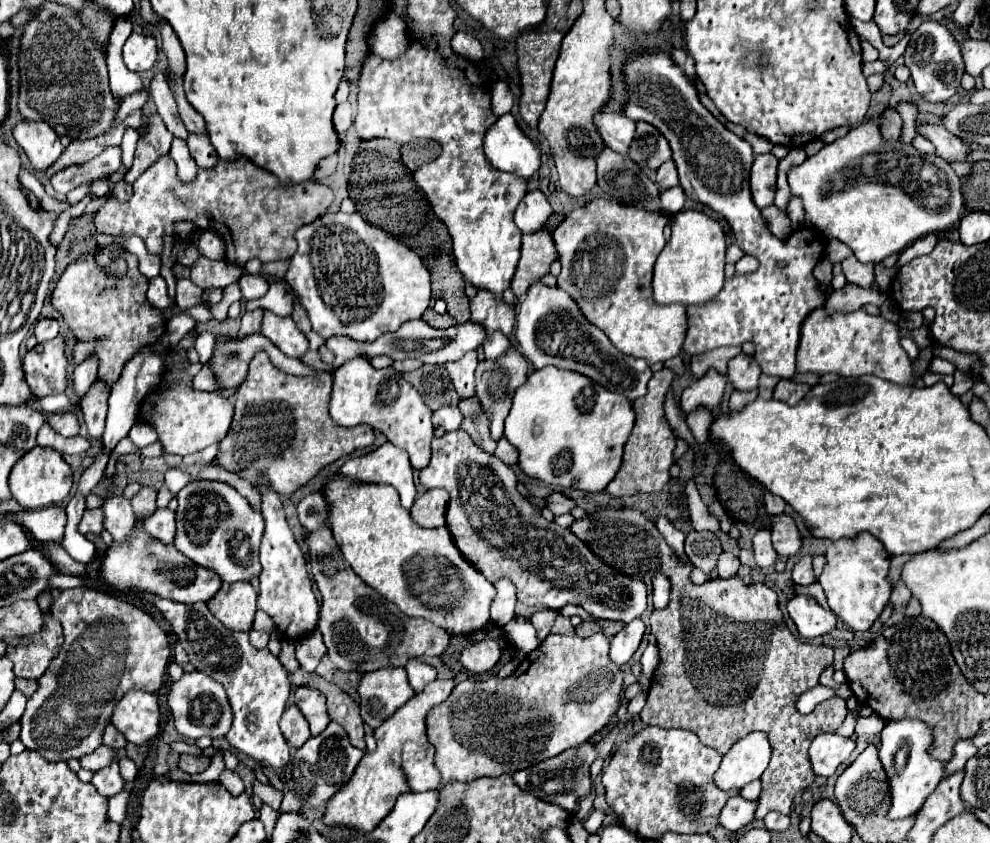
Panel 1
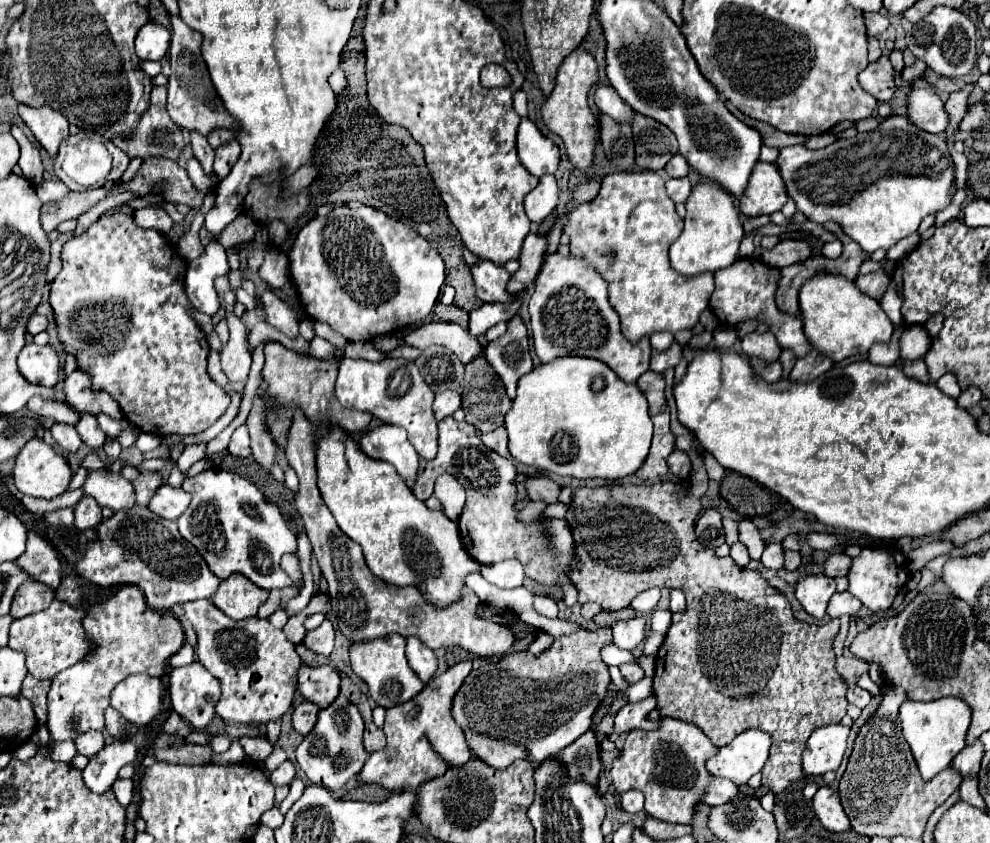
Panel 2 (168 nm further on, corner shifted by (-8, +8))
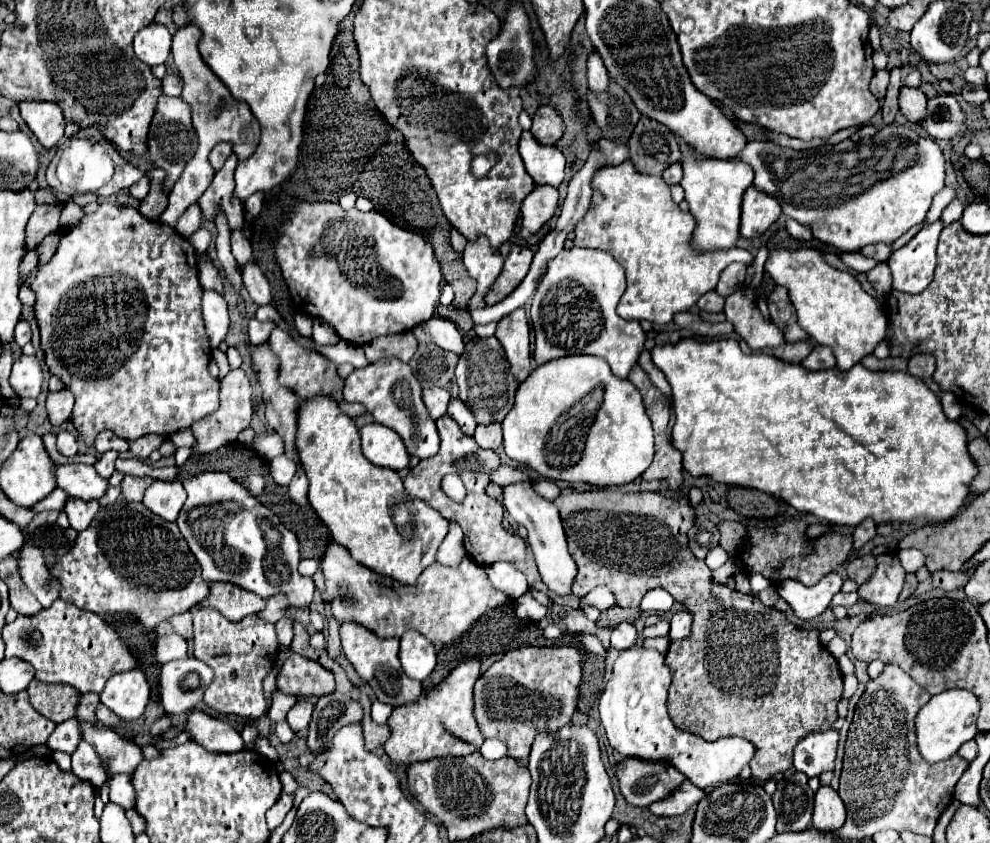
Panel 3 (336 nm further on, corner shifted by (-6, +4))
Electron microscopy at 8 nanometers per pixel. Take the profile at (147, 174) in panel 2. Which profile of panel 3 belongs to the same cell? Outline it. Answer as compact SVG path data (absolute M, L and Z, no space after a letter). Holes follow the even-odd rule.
M60 201L56 205L38 205L34 209L26 227L28 249L34 249L48 233L54 233L60 229L60 215L64 209L66 209L66 201Z

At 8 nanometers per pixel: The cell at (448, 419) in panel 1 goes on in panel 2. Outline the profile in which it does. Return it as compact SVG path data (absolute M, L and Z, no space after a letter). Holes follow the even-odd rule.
M442 391L442 393L436 393L434 397L434 417L440 421L448 415L452 415L456 409L460 407L460 395L456 391Z

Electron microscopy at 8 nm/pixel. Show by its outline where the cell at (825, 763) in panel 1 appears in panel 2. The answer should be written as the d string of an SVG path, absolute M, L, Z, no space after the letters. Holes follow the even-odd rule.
M840 723L814 729L802 755L802 769L806 777L836 771L840 767L842 755L846 751L848 731L850 729Z

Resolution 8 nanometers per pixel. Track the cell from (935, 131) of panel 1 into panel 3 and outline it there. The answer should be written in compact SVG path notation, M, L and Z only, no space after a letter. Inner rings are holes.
M912 87L900 89L900 113L912 125L920 125L922 117L926 117L926 101L928 97L920 89L912 89Z

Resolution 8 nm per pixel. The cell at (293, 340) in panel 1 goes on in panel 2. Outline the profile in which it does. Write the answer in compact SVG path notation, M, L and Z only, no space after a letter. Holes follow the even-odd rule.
M266 289L260 295L260 299L264 303L266 321L278 327L280 331L284 331L288 337L296 337L298 335L298 315L286 303L282 303L270 289Z

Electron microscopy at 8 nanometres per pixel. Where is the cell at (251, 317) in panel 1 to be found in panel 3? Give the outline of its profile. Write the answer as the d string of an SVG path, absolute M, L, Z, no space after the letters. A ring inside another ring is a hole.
M232 369L222 381L220 381L220 409L194 423L190 429L194 433L194 445L190 447L190 455L204 455L204 453L212 453L216 449L220 449L222 445L234 443L236 435L250 425L252 419L252 383L248 379L248 375L244 373L244 369Z

